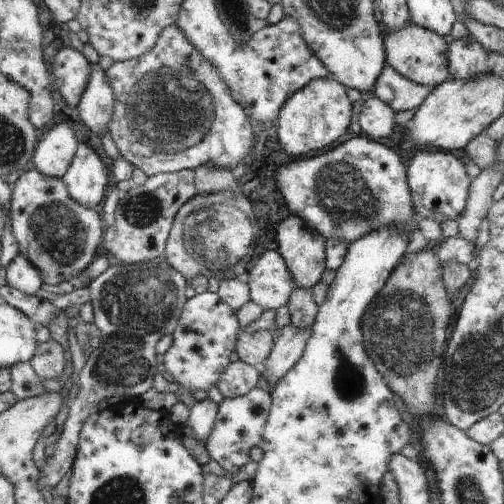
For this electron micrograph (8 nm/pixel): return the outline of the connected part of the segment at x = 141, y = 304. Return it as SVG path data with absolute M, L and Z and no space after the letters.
M165 256L155 261L146 261L136 265L123 265L117 262L101 273L89 284L90 297L96 315L95 325L100 329L102 342L99 348L88 357L79 374L78 393L70 402L69 415L62 430L62 435L55 444L56 450L46 459L41 468L40 489L44 486L59 486L63 476L74 466L78 447L82 440L84 425L93 415L93 408L114 396L127 395L140 398L155 387L155 378L163 374L163 355L159 355L156 347L164 335L171 335L179 325L184 307L187 303L185 286L187 280L174 267L168 264Z

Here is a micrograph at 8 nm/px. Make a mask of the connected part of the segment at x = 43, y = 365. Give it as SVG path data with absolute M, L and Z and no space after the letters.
M52 339L39 344L38 352L30 364L35 368L37 375L44 380L61 378L68 369L63 346Z

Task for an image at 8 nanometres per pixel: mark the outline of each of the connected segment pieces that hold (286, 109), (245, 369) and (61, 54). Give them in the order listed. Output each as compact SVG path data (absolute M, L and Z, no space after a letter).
M314 79L291 94L286 102L282 102L273 129L285 155L294 159L307 152L321 150L347 132L352 104L344 90L345 88L333 79Z
M242 361L233 362L227 366L217 386L223 399L233 399L247 394L259 386L258 369L244 364Z
M73 48L62 49L57 52L53 62L53 74L57 78L55 84L63 100L71 107L78 108L82 102L82 97L87 91L87 86L90 84L92 68L93 66L89 63L89 60L81 52L77 52Z

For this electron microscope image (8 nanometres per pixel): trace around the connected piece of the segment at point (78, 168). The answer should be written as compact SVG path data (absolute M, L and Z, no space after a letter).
M79 142L78 154L62 180L66 183L71 198L89 209L97 208L108 195L107 168L91 148L90 142Z

